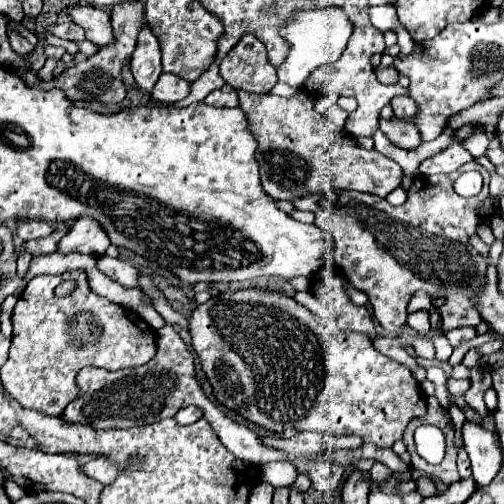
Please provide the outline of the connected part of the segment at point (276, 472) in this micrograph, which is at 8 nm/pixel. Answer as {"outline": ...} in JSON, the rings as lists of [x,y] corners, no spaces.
{"outline":[[[268,462],[260,466],[260,481],[270,482],[274,488],[290,486],[296,480],[296,470],[288,462]]]}

